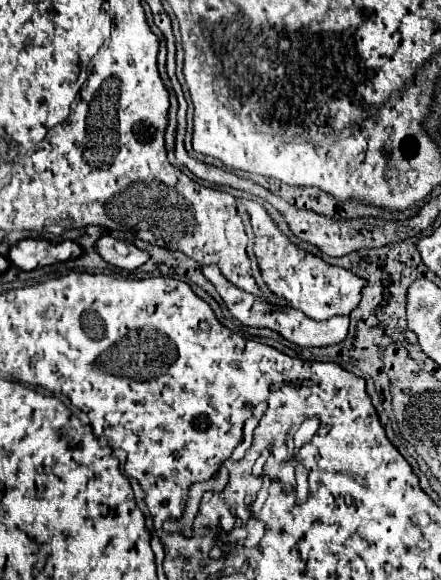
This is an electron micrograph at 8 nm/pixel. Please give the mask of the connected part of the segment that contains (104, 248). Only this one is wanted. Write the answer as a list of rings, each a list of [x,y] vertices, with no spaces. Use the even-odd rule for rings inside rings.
[[[110,235],[100,237],[94,243],[94,249],[106,263],[120,267],[120,269],[128,269],[128,271],[138,269],[140,265],[144,265],[148,261],[148,253],[140,251],[136,245],[132,245],[128,241],[118,241]]]

